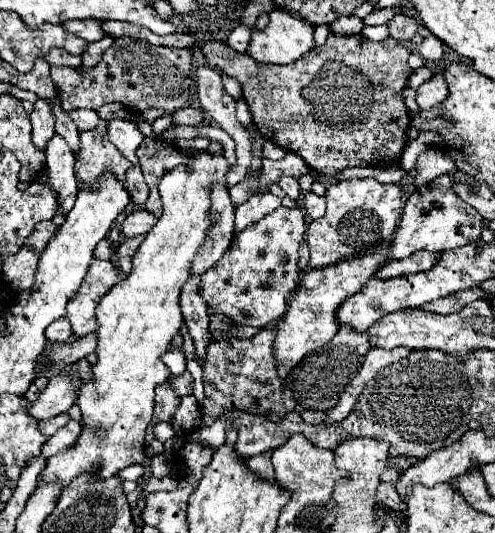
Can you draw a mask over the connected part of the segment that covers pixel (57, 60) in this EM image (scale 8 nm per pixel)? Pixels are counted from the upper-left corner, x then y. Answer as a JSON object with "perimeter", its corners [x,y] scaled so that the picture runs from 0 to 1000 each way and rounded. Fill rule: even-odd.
{"perimeter":[[[103,94],[103,101],[95,101],[91,113],[99,116],[99,124],[143,124],[143,128],[164,124],[164,105],[139,101],[131,94]]]}

